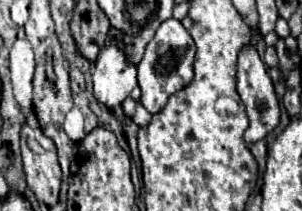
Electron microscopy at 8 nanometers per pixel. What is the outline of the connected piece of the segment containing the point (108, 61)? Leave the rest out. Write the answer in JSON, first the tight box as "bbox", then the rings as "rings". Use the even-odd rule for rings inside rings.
{"bbox":[92,29,138,109],"rings":[[[110,29],[106,47],[116,47],[116,53],[100,53],[92,83],[94,83],[94,97],[98,103],[114,109],[120,105],[124,97],[130,95],[130,91],[138,85],[136,83],[136,69],[130,67],[124,59],[124,53],[116,45],[116,31]]]}

